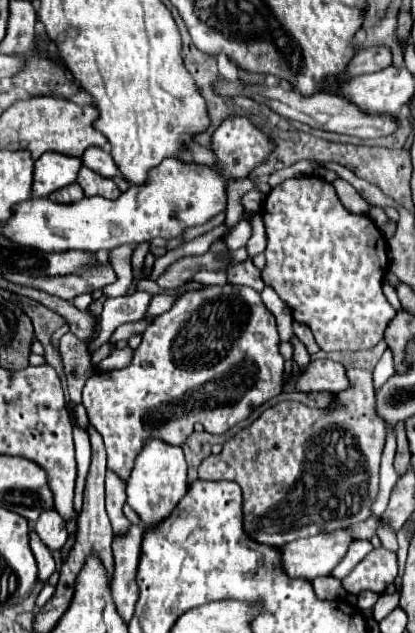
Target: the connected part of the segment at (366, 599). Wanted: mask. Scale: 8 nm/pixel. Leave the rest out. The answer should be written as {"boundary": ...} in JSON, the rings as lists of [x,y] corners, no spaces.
{"boundary":[[[370,590],[360,592],[358,594],[358,608],[360,610],[368,610],[368,608],[372,608],[376,604],[376,600],[378,600],[378,594],[376,592],[370,592]]]}

